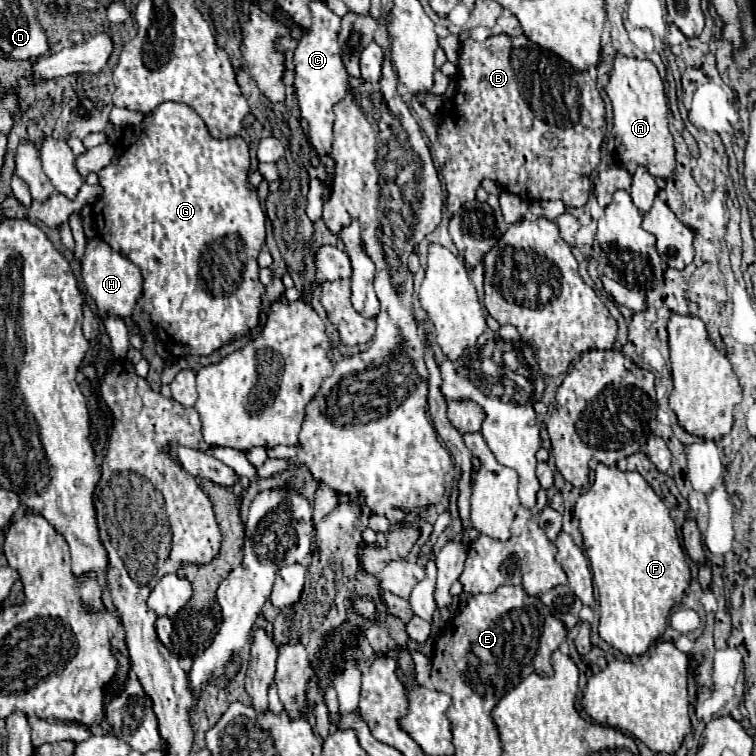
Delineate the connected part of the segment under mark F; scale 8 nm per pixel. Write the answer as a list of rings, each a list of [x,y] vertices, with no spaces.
[[[597,464],[591,488],[585,490],[575,504],[575,518],[579,520],[585,552],[591,562],[593,586],[599,592],[599,636],[625,656],[645,654],[649,644],[663,636],[667,616],[673,606],[681,604],[685,588],[691,580],[689,566],[669,510],[665,508],[661,498],[651,490],[651,486],[647,486],[645,478],[639,472],[623,472],[617,466]]]

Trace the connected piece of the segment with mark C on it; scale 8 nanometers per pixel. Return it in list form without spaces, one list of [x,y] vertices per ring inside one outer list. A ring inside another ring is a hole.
[[[311,2],[311,14],[313,24],[307,28],[307,32],[299,40],[299,46],[295,48],[295,94],[299,100],[301,116],[309,124],[311,146],[317,150],[317,156],[323,158],[331,152],[333,144],[333,106],[347,96],[351,76],[343,66],[341,48],[337,42],[341,18],[333,14],[325,6],[325,2]]]

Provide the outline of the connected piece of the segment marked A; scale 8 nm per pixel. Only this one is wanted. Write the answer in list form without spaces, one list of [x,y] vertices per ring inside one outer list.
[[[615,54],[605,90],[613,106],[613,128],[607,139],[607,150],[615,164],[631,174],[637,166],[645,166],[651,176],[669,178],[675,168],[675,148],[667,126],[669,106],[665,86],[655,64],[649,60]]]

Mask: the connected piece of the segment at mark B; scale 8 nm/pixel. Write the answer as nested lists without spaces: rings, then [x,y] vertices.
[[[497,34],[497,36],[489,36],[485,42],[473,42],[473,40],[465,40],[461,44],[461,54],[459,54],[459,74],[455,78],[457,82],[457,92],[453,96],[453,122],[443,122],[441,130],[439,130],[439,142],[441,146],[447,148],[449,160],[443,166],[443,182],[447,186],[447,210],[451,214],[455,214],[461,204],[469,202],[475,198],[475,190],[481,184],[483,178],[491,178],[495,180],[503,190],[517,194],[519,198],[523,198],[525,202],[533,202],[533,200],[563,200],[565,206],[575,208],[575,206],[583,206],[589,198],[591,192],[591,184],[589,184],[589,176],[593,172],[593,168],[599,164],[599,152],[601,152],[601,142],[603,136],[607,132],[605,128],[605,106],[603,100],[597,92],[595,80],[589,76],[589,72],[577,72],[569,62],[565,62],[563,58],[559,58],[557,54],[553,54],[551,50],[545,50],[533,42],[529,42],[527,38],[511,38],[507,34]]]

